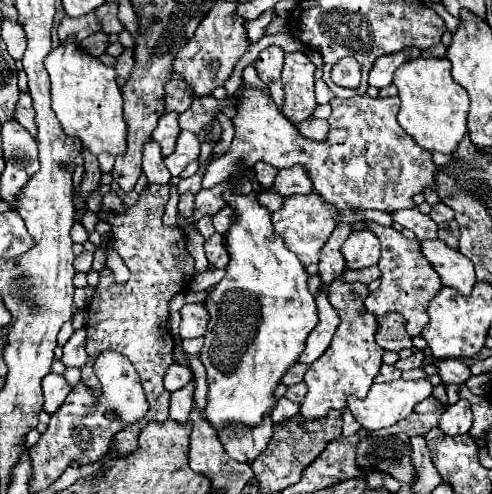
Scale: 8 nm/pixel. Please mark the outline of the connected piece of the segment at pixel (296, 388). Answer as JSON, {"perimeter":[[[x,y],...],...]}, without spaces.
{"perimeter":[[[300,381],[300,383],[296,383],[296,385],[292,385],[292,387],[288,387],[288,391],[286,391],[286,399],[290,399],[290,401],[294,401],[294,403],[302,403],[304,401],[304,397],[306,397],[306,383],[304,381]]]}

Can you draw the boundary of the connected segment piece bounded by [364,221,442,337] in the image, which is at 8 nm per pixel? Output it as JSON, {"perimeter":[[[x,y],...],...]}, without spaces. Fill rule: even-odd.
{"perimeter":[[[364,221],[364,223],[366,223],[366,229],[370,229],[382,243],[382,257],[378,261],[378,267],[382,271],[382,281],[380,281],[380,287],[366,297],[366,309],[376,317],[380,317],[388,311],[402,313],[406,319],[406,331],[412,337],[420,335],[424,325],[428,323],[426,307],[442,287],[440,277],[434,273],[434,269],[428,265],[428,261],[424,261],[416,239],[410,241],[396,229],[382,227],[374,221]]]}

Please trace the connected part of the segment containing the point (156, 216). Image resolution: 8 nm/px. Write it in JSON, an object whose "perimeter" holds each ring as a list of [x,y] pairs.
{"perimeter":[[[150,183],[140,193],[138,203],[132,205],[132,207],[124,207],[124,203],[120,201],[120,197],[116,193],[104,195],[102,209],[96,213],[96,217],[100,221],[110,223],[114,249],[120,255],[120,259],[124,261],[124,265],[130,269],[130,279],[126,283],[116,283],[116,279],[114,279],[114,275],[112,275],[112,271],[108,267],[104,267],[100,271],[100,283],[98,283],[98,287],[94,291],[94,297],[92,297],[90,305],[88,305],[88,323],[86,323],[86,329],[88,329],[88,345],[86,345],[88,361],[82,367],[82,381],[86,381],[86,385],[98,397],[100,395],[100,381],[94,375],[94,369],[92,369],[94,359],[106,349],[114,349],[114,351],[124,353],[132,361],[132,365],[136,367],[136,371],[140,375],[140,381],[142,381],[142,387],[144,387],[144,393],[146,393],[146,399],[148,399],[148,405],[150,405],[148,415],[146,415],[148,421],[164,421],[164,419],[168,419],[170,393],[166,393],[166,389],[162,385],[164,373],[172,365],[172,349],[174,349],[174,339],[172,339],[172,335],[170,335],[170,331],[166,327],[166,323],[168,323],[168,301],[176,293],[186,289],[188,277],[196,275],[194,259],[186,251],[184,231],[180,227],[166,227],[162,223],[162,213],[164,213],[164,207],[168,203],[168,197],[170,197],[170,187],[168,185],[156,185],[156,183]]]}

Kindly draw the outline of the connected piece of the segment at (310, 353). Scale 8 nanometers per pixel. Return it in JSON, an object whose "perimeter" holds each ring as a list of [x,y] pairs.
{"perimeter":[[[318,291],[314,295],[316,305],[318,305],[318,325],[314,327],[314,331],[310,333],[304,351],[298,357],[298,363],[306,363],[312,365],[330,345],[332,341],[332,333],[336,333],[336,325],[340,323],[340,317],[336,317],[336,311],[332,309],[332,305],[326,301],[324,291]]]}

